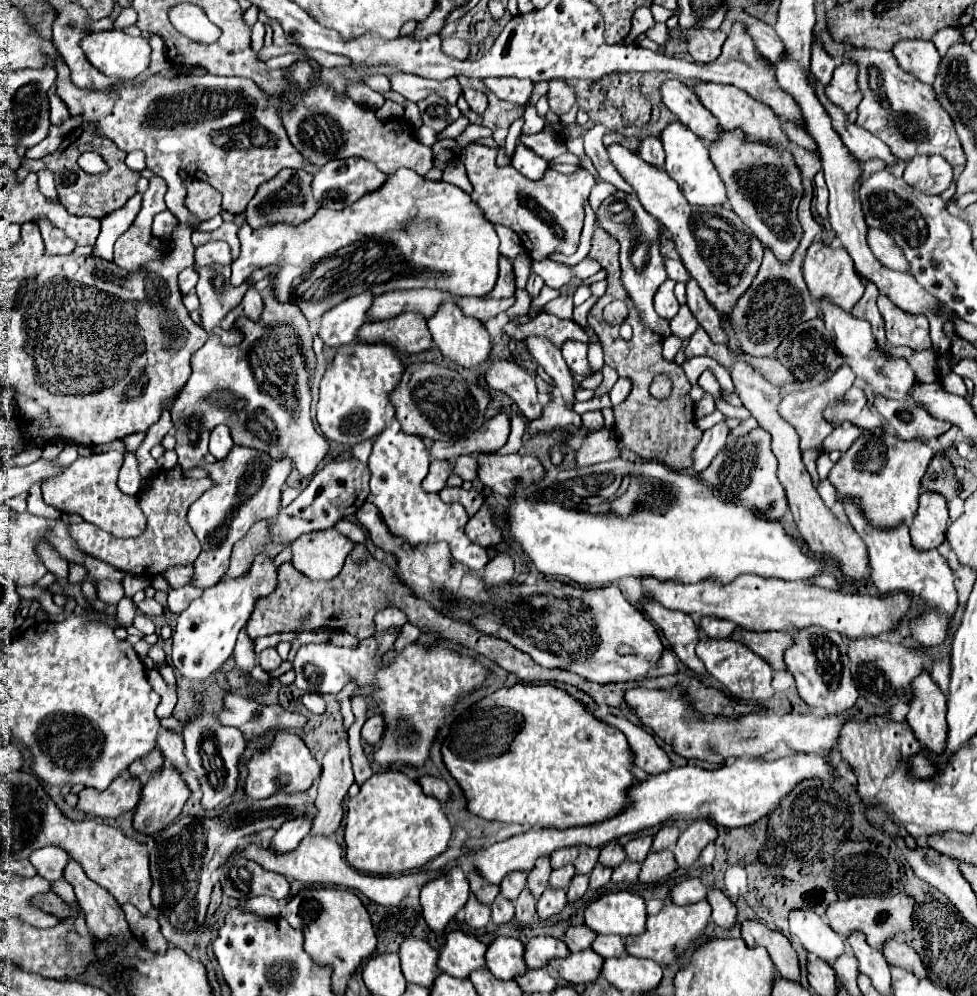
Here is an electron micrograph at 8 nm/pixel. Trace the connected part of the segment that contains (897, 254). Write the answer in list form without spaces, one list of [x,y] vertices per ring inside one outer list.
[[[869,228],[867,240],[869,240],[869,248],[883,266],[897,272],[909,272],[909,264],[907,258],[903,256],[903,250],[895,244],[895,240],[891,240],[891,236],[887,236],[887,232]]]

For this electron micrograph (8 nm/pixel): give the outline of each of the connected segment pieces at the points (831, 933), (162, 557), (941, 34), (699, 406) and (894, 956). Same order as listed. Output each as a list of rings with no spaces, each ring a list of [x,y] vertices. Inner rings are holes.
[[[807,910],[789,912],[789,930],[793,936],[799,936],[803,948],[815,956],[833,964],[837,956],[845,950],[845,938],[835,934],[835,930],[825,922],[825,918]]]
[[[175,466],[173,470],[159,470],[151,478],[151,488],[137,497],[138,506],[147,517],[147,530],[139,534],[137,538],[115,538],[103,530],[99,530],[93,524],[75,524],[71,526],[73,538],[79,542],[79,548],[123,572],[129,574],[143,574],[143,576],[155,576],[169,566],[175,564],[189,564],[193,562],[199,552],[201,544],[197,536],[193,534],[191,526],[187,524],[187,508],[205,492],[211,488],[209,478],[193,480],[183,478],[181,468]]]
[[[941,28],[941,30],[933,36],[933,44],[937,46],[939,54],[945,56],[945,52],[949,50],[949,46],[951,46],[953,42],[957,42],[959,36],[961,36],[961,32],[959,32],[957,28]]]
[[[705,392],[703,396],[705,396],[705,398],[696,404],[695,416],[697,419],[700,419],[701,416],[707,416],[707,414],[711,414],[711,412],[716,409],[713,396],[711,396],[711,394],[707,394],[707,392]]]
[[[895,938],[887,940],[887,944],[883,944],[883,956],[887,958],[887,962],[891,966],[899,966],[899,968],[905,968],[905,970],[911,970],[915,976],[919,978],[925,978],[927,976],[927,970],[921,962],[921,958],[917,956],[917,952],[907,946],[905,942],[899,942]]]

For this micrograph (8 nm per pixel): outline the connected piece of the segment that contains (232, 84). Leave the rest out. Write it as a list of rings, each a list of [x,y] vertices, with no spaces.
[[[63,58],[59,60],[55,70],[59,74],[55,92],[59,98],[63,98],[71,116],[83,116],[83,122],[93,122],[95,128],[99,128],[99,134],[113,140],[117,148],[125,152],[143,150],[147,154],[147,168],[151,168],[169,184],[165,202],[181,224],[193,220],[191,214],[187,214],[183,208],[183,182],[177,176],[181,168],[185,168],[193,178],[207,180],[211,186],[219,188],[219,192],[223,194],[223,208],[231,212],[243,212],[247,202],[255,196],[257,188],[263,182],[271,180],[283,168],[303,168],[313,176],[317,172],[317,168],[307,164],[289,142],[279,112],[271,108],[271,100],[267,100],[267,94],[253,80],[223,78],[213,74],[171,78],[153,74],[145,82],[135,86],[121,86],[115,90],[87,90],[75,88],[75,84],[69,80],[69,68],[65,66]]]

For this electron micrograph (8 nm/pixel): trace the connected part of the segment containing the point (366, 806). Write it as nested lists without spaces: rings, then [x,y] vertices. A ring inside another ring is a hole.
[[[399,770],[375,772],[361,786],[361,792],[347,800],[345,858],[361,872],[397,876],[421,868],[445,852],[449,838],[451,824],[441,812],[439,800],[423,794],[419,784]]]

